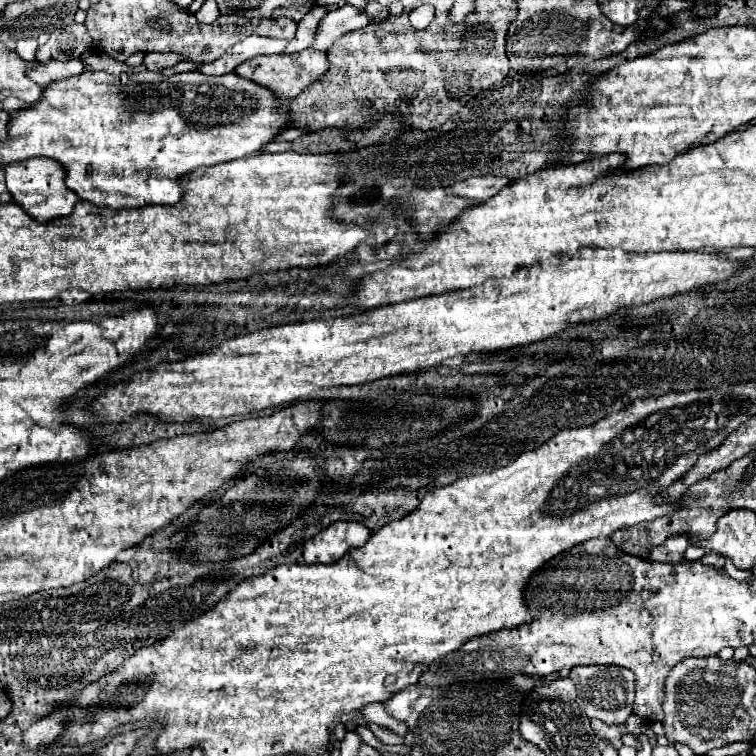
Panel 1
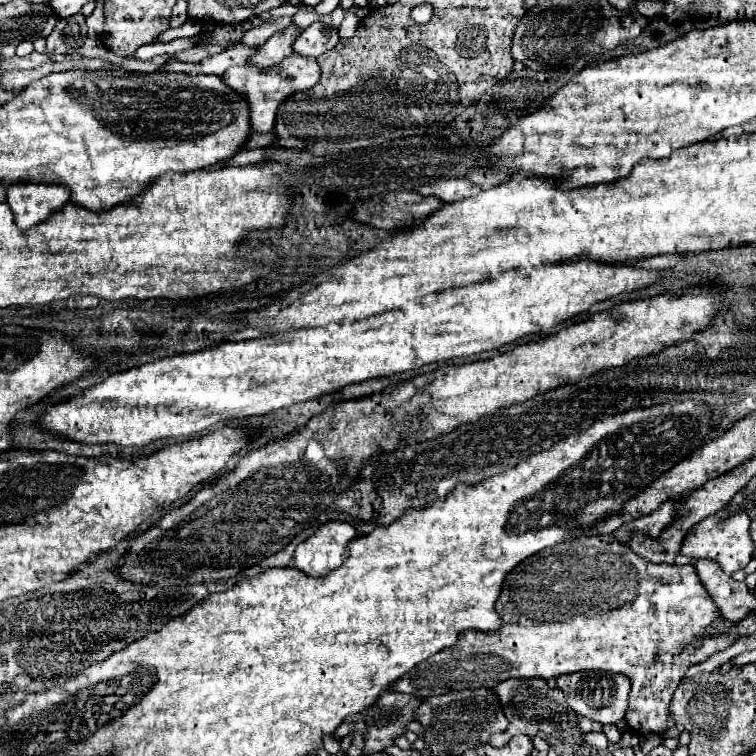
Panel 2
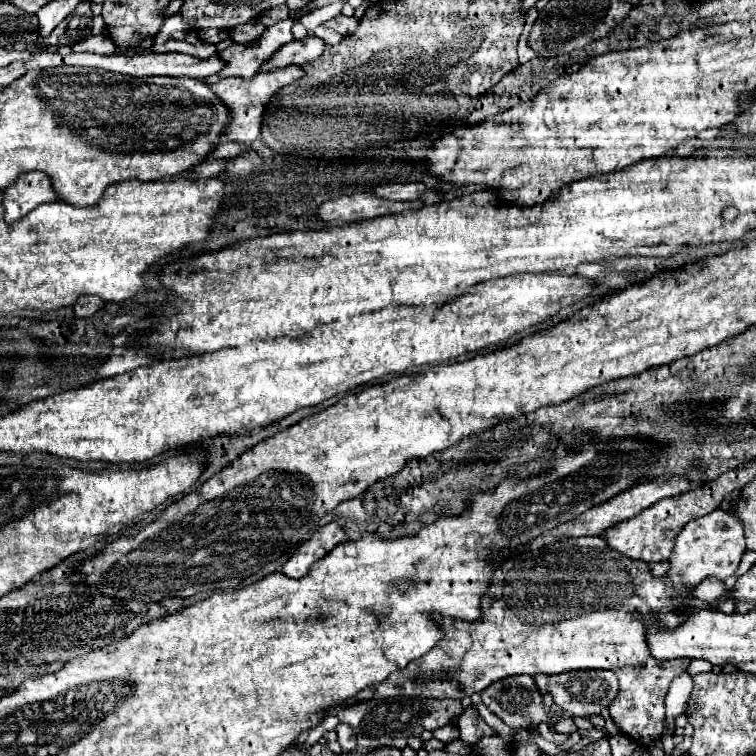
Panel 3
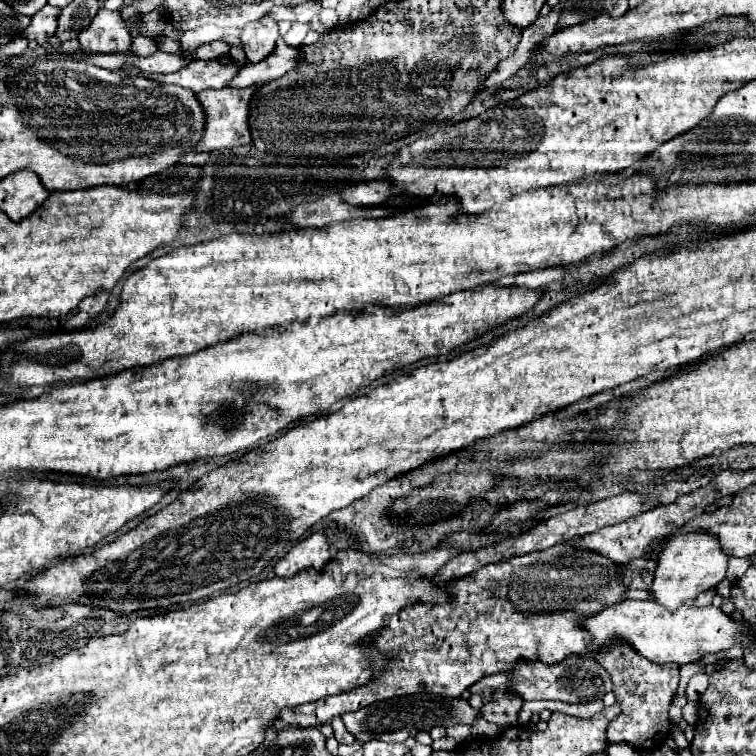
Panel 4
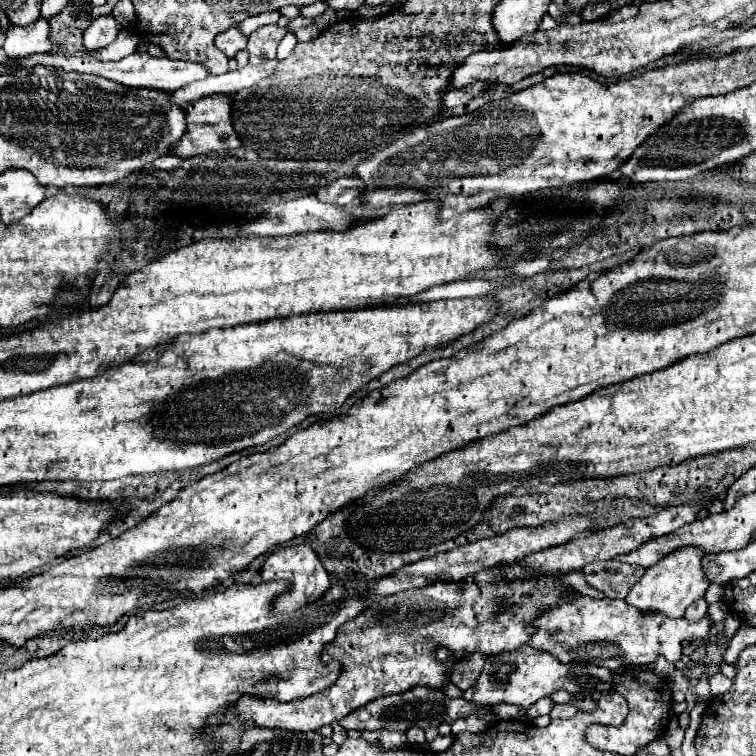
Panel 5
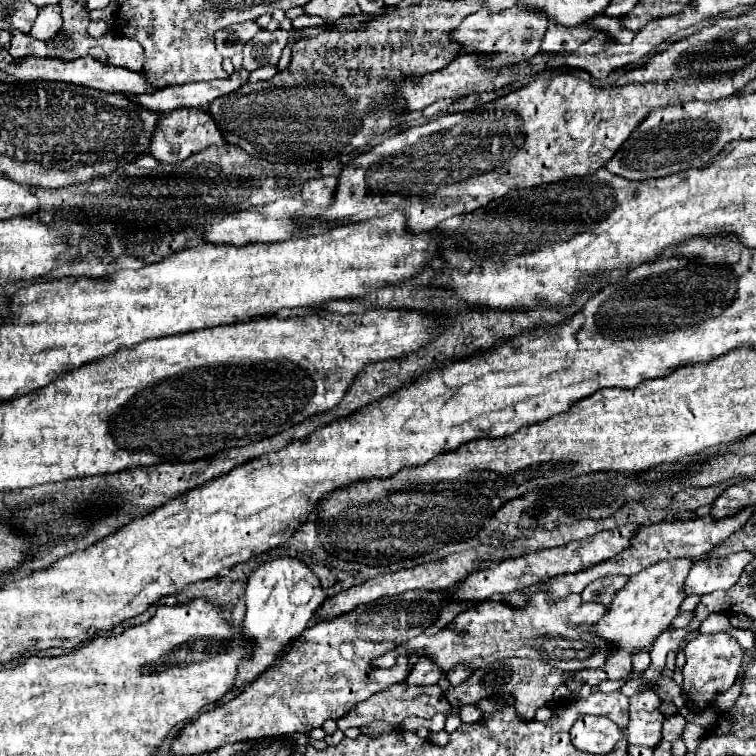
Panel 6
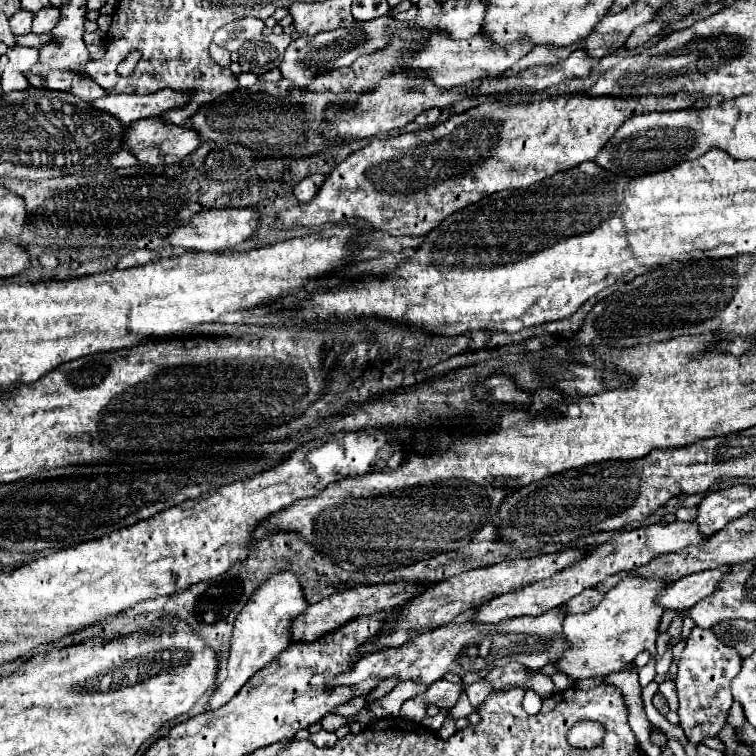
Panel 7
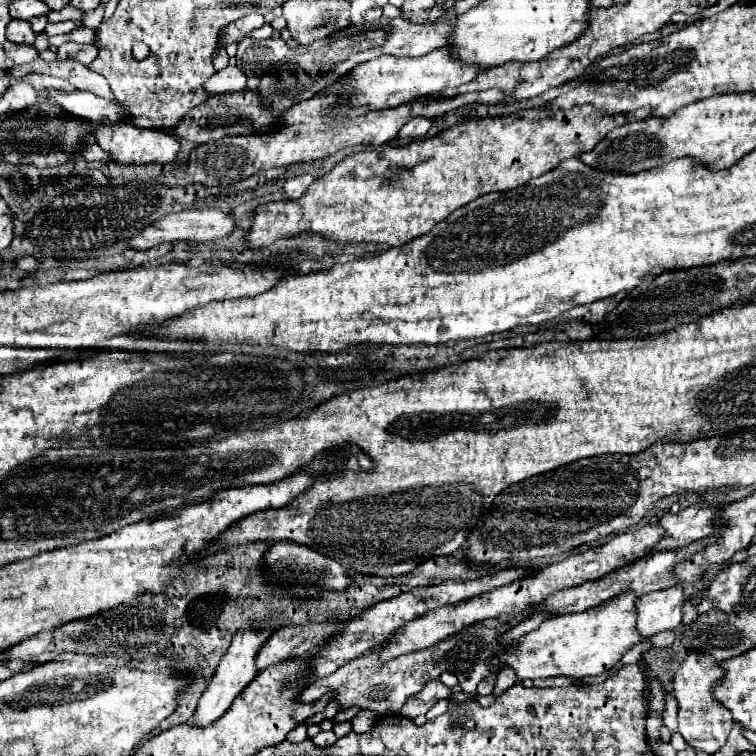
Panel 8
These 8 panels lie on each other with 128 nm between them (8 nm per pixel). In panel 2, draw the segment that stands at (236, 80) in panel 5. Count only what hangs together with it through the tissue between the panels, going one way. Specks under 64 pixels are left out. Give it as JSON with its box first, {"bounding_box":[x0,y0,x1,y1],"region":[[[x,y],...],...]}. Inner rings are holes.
{"bounding_box":[294,22,340,58],"region":[[[314,22],[312,26],[308,26],[298,36],[298,40],[294,42],[294,52],[302,54],[302,56],[314,56],[314,58],[318,58],[324,52],[332,50],[338,42],[340,42],[338,28],[324,26],[322,22]]]}

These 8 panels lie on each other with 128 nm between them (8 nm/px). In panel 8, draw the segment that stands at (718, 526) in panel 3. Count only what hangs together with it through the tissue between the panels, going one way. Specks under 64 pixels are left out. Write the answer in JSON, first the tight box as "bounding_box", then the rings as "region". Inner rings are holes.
{"bounding_box":[488,590,642,680],"region":[[[628,590],[606,604],[594,606],[578,614],[562,614],[546,620],[538,630],[520,638],[518,646],[500,658],[490,658],[488,664],[504,664],[516,670],[518,680],[534,680],[548,676],[570,676],[570,678],[588,678],[600,676],[610,670],[622,656],[642,642],[642,636],[636,628],[636,600],[638,596]]]}

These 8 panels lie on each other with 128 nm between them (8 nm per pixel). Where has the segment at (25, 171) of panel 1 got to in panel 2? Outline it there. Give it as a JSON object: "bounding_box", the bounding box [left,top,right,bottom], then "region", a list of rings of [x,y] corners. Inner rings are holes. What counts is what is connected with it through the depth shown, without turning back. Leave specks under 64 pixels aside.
{"bounding_box":[8,182,70,230],"region":[[[44,182],[8,184],[8,204],[16,216],[16,224],[26,230],[44,222],[70,202],[70,190]]]}

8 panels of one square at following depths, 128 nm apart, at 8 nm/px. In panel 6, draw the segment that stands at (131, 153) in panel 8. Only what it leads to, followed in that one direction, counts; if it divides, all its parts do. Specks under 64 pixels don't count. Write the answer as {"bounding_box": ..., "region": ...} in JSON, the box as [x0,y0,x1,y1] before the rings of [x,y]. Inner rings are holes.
{"bounding_box":[150,108,228,162],"region":[[[178,108],[176,112],[170,112],[160,120],[158,132],[154,134],[154,140],[150,142],[150,152],[158,162],[182,162],[188,156],[192,156],[204,148],[210,148],[210,146],[224,148],[228,144],[222,136],[214,116],[210,116],[208,108],[204,108],[204,110],[200,110],[200,108]]]}

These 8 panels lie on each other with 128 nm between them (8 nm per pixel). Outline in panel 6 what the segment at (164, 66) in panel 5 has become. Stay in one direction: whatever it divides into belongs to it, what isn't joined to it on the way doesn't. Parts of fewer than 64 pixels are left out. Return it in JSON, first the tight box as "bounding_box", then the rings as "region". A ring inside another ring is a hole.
{"bounding_box":[6,56,156,96],"region":[[[28,56],[28,58],[22,58],[22,60],[10,62],[10,66],[6,70],[16,80],[60,80],[60,82],[72,82],[72,84],[90,86],[90,88],[104,90],[104,92],[126,92],[126,94],[132,94],[132,96],[134,94],[144,94],[144,92],[154,92],[156,90],[154,86],[150,86],[146,82],[146,72],[144,70],[130,70],[130,68],[102,64],[102,62],[94,60],[92,56],[82,56],[82,58],[72,58],[72,60]]]}

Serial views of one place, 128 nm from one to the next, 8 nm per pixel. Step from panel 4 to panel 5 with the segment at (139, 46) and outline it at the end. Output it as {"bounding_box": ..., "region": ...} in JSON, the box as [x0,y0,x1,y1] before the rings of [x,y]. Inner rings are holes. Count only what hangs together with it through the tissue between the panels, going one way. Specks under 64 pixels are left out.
{"bounding_box":[92,30,138,60],"region":[[[122,30],[118,34],[118,38],[104,50],[100,52],[92,52],[92,56],[96,56],[98,60],[120,60],[128,54],[132,54],[138,46],[138,34],[130,32],[130,30]]]}

